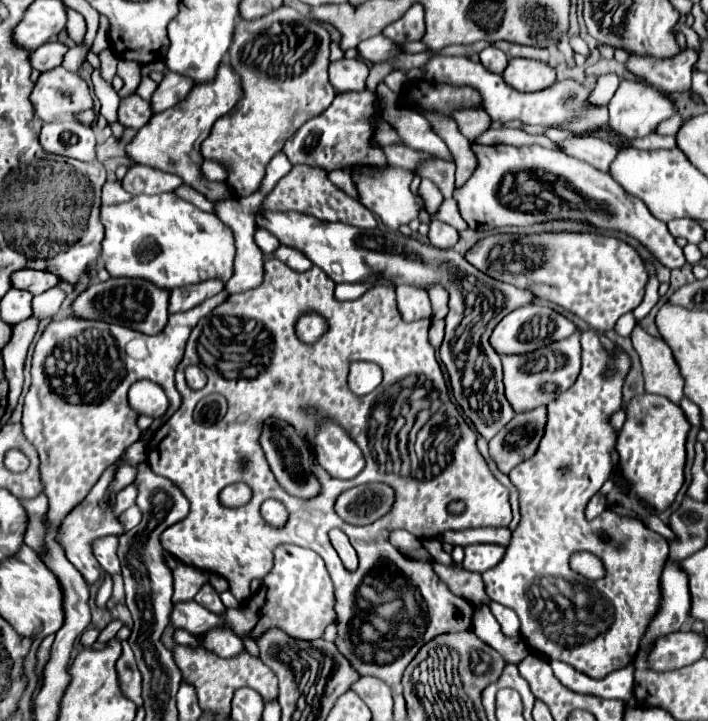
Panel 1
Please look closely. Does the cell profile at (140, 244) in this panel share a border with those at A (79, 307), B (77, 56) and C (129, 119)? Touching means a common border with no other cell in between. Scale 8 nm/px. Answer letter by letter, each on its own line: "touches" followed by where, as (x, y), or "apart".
A: touches (142, 278)
B: apart
C: apart

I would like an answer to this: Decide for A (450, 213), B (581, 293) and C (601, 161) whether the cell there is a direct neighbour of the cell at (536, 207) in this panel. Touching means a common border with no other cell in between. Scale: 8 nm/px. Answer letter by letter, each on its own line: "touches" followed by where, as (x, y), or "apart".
A: touches (459, 209)
B: touches (605, 231)
C: touches (584, 161)

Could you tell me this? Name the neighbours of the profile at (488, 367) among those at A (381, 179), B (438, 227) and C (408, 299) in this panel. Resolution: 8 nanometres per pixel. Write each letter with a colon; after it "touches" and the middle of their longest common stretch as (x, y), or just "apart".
A: touches (390, 228)
B: touches (437, 247)
C: touches (411, 285)

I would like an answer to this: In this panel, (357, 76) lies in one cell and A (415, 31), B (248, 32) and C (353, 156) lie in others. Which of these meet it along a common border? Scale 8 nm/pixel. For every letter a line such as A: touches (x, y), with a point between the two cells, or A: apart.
A: apart
B: touches (329, 78)
C: touches (350, 90)

